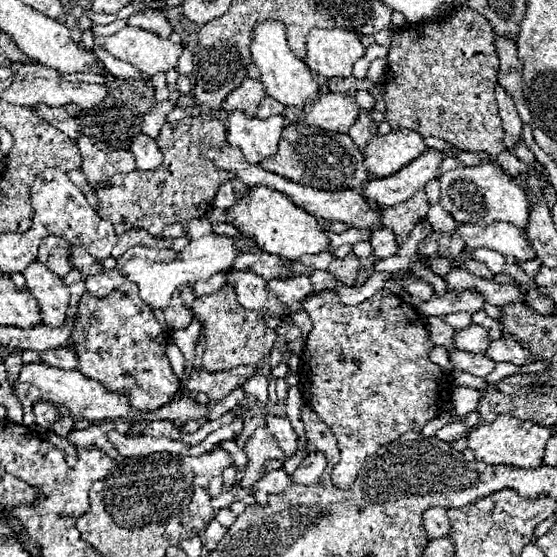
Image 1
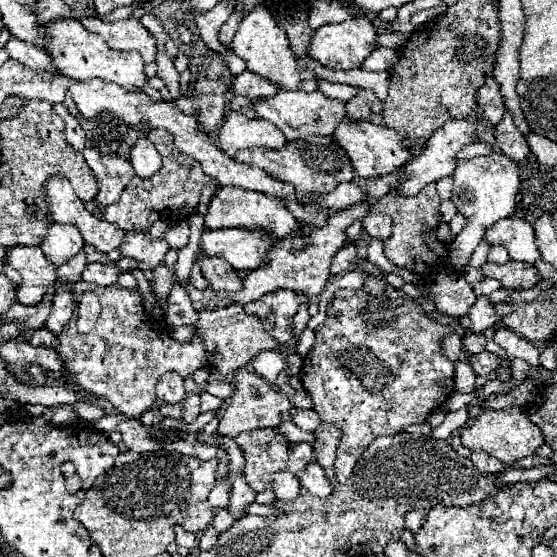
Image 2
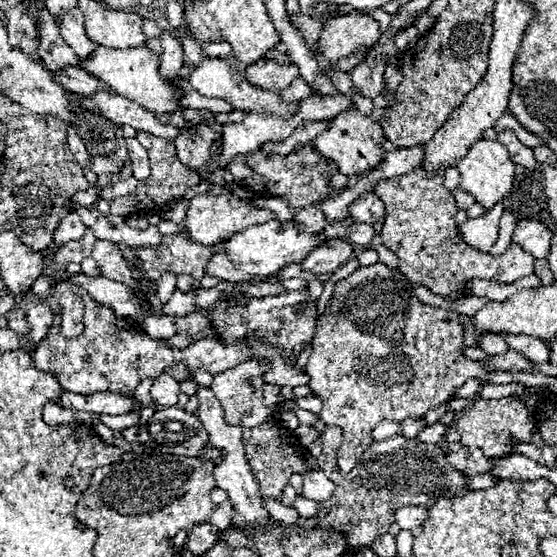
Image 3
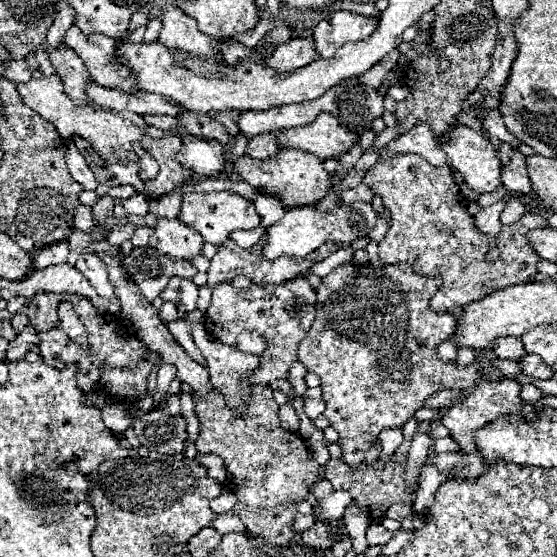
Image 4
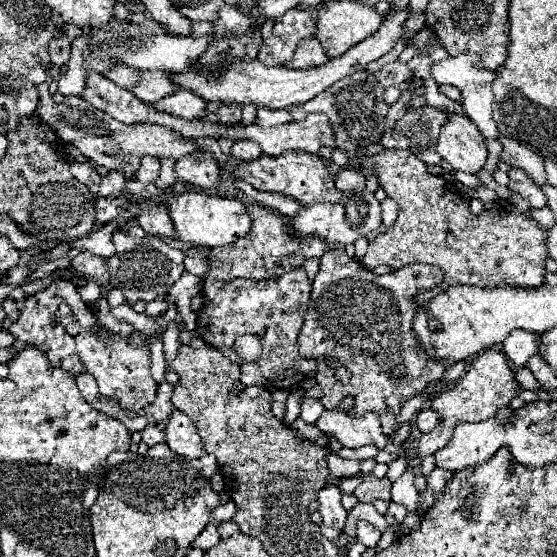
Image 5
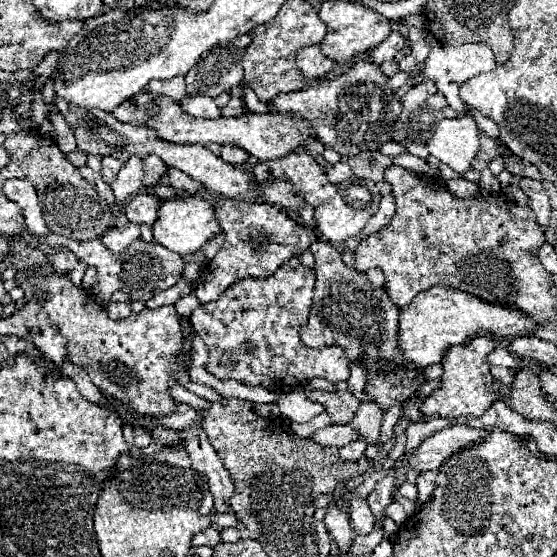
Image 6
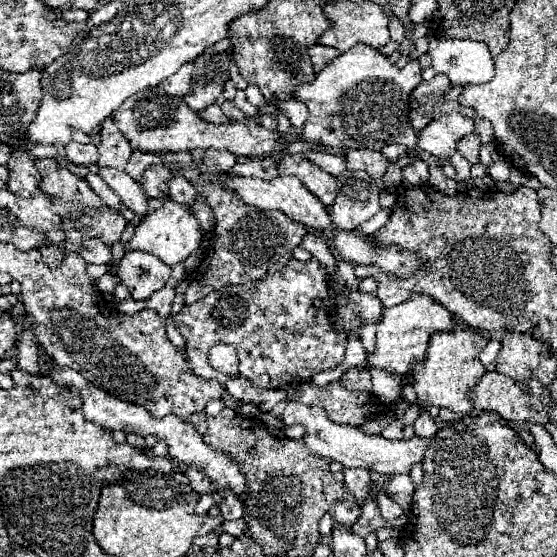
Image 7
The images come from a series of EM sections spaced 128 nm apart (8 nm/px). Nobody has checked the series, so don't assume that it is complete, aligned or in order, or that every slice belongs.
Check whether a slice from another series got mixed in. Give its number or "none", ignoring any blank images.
none

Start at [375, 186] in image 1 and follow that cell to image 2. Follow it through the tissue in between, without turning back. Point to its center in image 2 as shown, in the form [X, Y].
[438, 161]

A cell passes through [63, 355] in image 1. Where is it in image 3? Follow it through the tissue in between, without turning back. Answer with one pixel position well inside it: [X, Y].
[17, 321]

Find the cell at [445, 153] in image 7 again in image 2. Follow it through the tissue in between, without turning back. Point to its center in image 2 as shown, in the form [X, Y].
[485, 190]

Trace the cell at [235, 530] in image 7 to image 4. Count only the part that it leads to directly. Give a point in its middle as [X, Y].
[225, 503]

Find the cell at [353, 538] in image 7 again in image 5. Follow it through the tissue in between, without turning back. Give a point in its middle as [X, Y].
[330, 498]

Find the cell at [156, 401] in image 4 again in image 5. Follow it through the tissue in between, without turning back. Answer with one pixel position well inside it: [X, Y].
[171, 338]

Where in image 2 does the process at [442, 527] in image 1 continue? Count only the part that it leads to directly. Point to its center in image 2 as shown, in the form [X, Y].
[416, 519]

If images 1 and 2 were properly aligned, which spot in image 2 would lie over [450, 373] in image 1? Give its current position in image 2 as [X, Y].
[449, 370]

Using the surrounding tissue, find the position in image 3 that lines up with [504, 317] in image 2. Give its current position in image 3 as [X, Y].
[502, 314]

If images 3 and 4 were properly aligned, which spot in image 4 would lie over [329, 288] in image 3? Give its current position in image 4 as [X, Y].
[327, 288]

